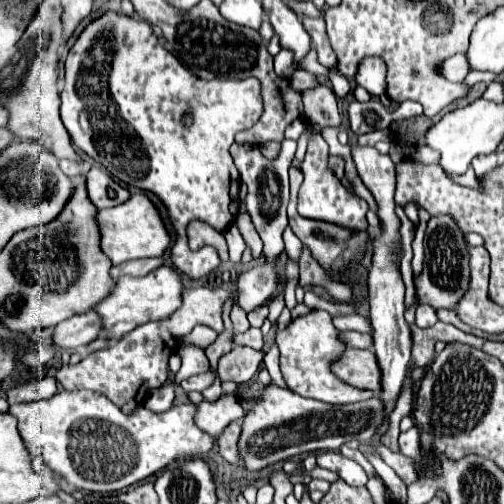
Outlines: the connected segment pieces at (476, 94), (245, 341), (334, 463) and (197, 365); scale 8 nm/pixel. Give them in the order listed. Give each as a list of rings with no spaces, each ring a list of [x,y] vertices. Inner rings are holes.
[[[481,82],[481,83],[475,84],[465,97],[459,98],[454,103],[448,105],[440,113],[444,116],[444,114],[448,112],[451,112],[458,108],[463,108],[464,106],[471,104],[478,98],[482,97],[482,94],[485,92],[486,88],[487,88],[487,85],[485,83]]]
[[[250,328],[250,330],[244,332],[244,334],[235,333],[233,341],[236,345],[245,345],[252,348],[262,348],[262,346],[264,346],[264,340],[262,340],[262,332],[260,332],[260,328]]]
[[[322,452],[316,458],[318,458],[320,468],[328,468],[328,470],[336,472],[350,486],[364,486],[368,482],[368,476],[362,470],[362,466],[356,464],[354,460],[342,456],[340,452]]]
[[[186,344],[180,348],[180,358],[182,358],[182,368],[178,372],[178,382],[196,374],[202,374],[208,370],[208,358],[204,354],[202,348],[194,346],[194,344]]]

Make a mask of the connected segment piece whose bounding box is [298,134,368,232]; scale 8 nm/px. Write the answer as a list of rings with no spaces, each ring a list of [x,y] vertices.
[[[310,134],[308,136],[308,150],[306,150],[306,158],[300,166],[300,170],[304,172],[304,182],[300,186],[298,192],[298,212],[304,218],[312,218],[312,220],[322,220],[322,222],[330,222],[342,228],[348,228],[352,232],[362,232],[368,228],[366,222],[366,212],[368,212],[368,204],[346,192],[346,188],[340,184],[340,180],[334,176],[332,170],[328,170],[328,144],[324,142],[322,134]]]

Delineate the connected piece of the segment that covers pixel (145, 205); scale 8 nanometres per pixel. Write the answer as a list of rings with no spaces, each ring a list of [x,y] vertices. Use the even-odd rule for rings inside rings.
[[[134,194],[120,206],[98,210],[96,218],[96,224],[100,226],[100,248],[110,258],[112,266],[126,260],[162,256],[170,246],[170,236],[160,220],[160,214],[144,194]]]

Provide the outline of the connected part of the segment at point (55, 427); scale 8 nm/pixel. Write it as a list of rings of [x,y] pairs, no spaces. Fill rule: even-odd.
[[[62,390],[50,400],[12,404],[8,412],[18,418],[18,432],[24,446],[32,454],[42,456],[76,490],[116,492],[174,462],[198,458],[214,444],[208,434],[196,428],[194,404],[172,406],[164,414],[140,408],[132,416],[126,416],[98,392]]]

